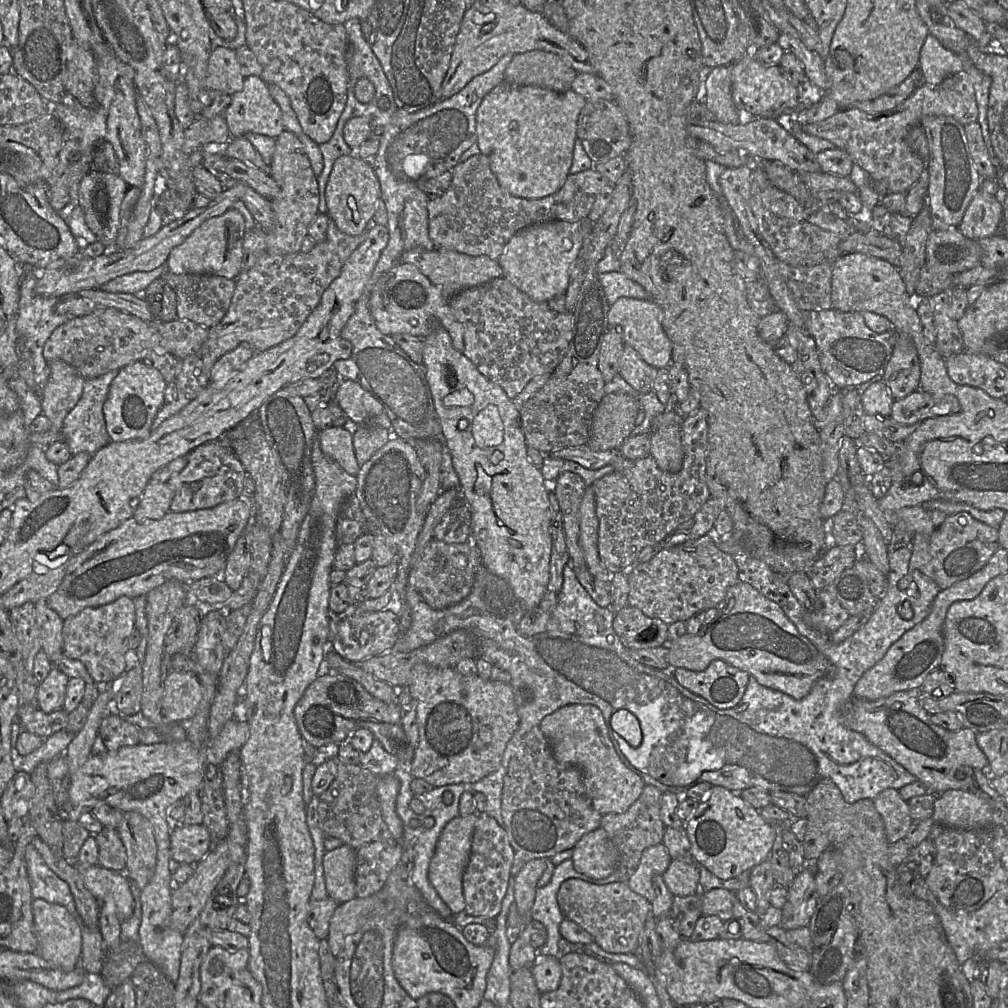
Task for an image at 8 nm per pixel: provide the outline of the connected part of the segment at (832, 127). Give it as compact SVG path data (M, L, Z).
M965 70L948 76L938 85L921 83L909 98L890 111L868 114L858 108L847 108L823 121L801 124L801 128L846 152L872 181L883 182L889 193L907 193L926 169L926 163L910 148L907 136L912 127L929 115L950 116L963 126L978 121L974 87Z

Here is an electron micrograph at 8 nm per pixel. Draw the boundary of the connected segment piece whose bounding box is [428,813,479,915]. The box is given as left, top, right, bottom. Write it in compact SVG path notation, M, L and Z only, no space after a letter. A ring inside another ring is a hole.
M475 813L458 815L452 819L442 830L434 855L430 860L428 869L429 881L453 915L465 910L462 880L469 862L473 832L478 818L479 814Z

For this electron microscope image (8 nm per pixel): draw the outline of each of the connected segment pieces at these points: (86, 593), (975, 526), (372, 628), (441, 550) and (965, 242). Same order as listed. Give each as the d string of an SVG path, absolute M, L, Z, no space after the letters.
M239 497L208 509L187 512L169 511L159 520L138 522L134 517L129 518L71 557L62 583L58 590L47 599L48 605L63 620L66 620L87 607L103 606L122 596L134 599L146 595L169 580L189 583L221 574L228 555L233 550L250 517L249 503Z
M959 512L948 516L930 535L918 533L913 536L910 567L927 575L936 582L941 590L944 590L982 569L1000 547L998 538L998 528L975 519L967 512Z
M350 604L338 614L338 632L331 649L350 662L360 662L389 651L399 635L399 621L393 610L369 612L361 609L359 604Z
M433 538L425 547L421 559L410 568L408 585L415 588L431 608L441 610L469 595L480 563L480 551L472 540L449 544Z
M958 228L933 230L926 243L926 264L952 275L972 269L981 262L981 256L978 241L967 238Z

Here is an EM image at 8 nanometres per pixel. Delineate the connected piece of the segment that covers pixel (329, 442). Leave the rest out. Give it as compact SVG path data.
M330 426L318 432L318 442L322 452L334 460L350 475L357 475L357 463L353 448L353 435L343 427Z

